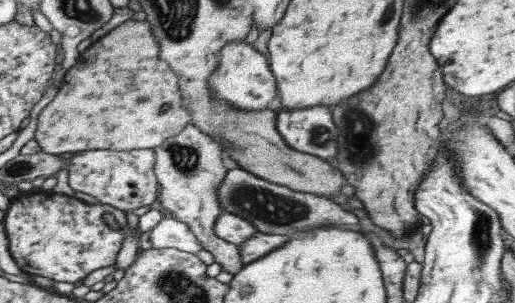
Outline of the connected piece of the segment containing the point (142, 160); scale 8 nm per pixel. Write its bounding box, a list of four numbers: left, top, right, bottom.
[67,149,158,211]

